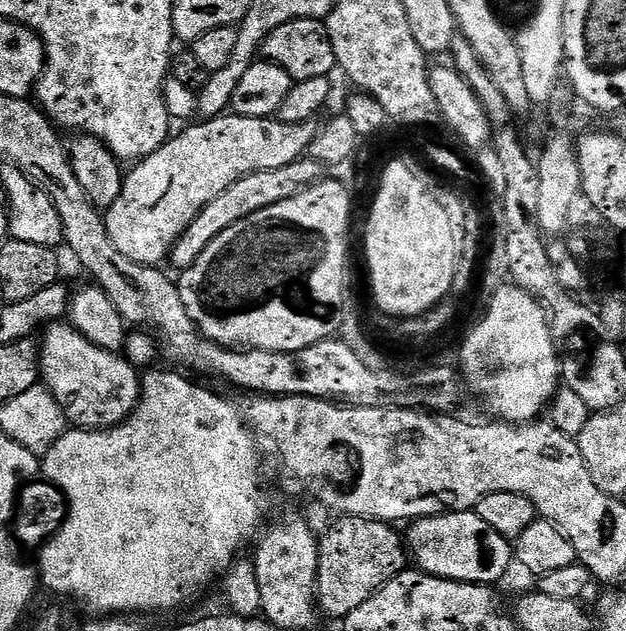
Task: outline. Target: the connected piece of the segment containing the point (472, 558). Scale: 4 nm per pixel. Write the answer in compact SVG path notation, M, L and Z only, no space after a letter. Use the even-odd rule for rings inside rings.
M473 510L444 511L441 515L420 517L408 525L405 538L409 554L413 556L416 569L451 581L461 581L463 584L496 583L504 570L504 564L499 558L508 558L513 548L510 541L494 532L487 522Z

